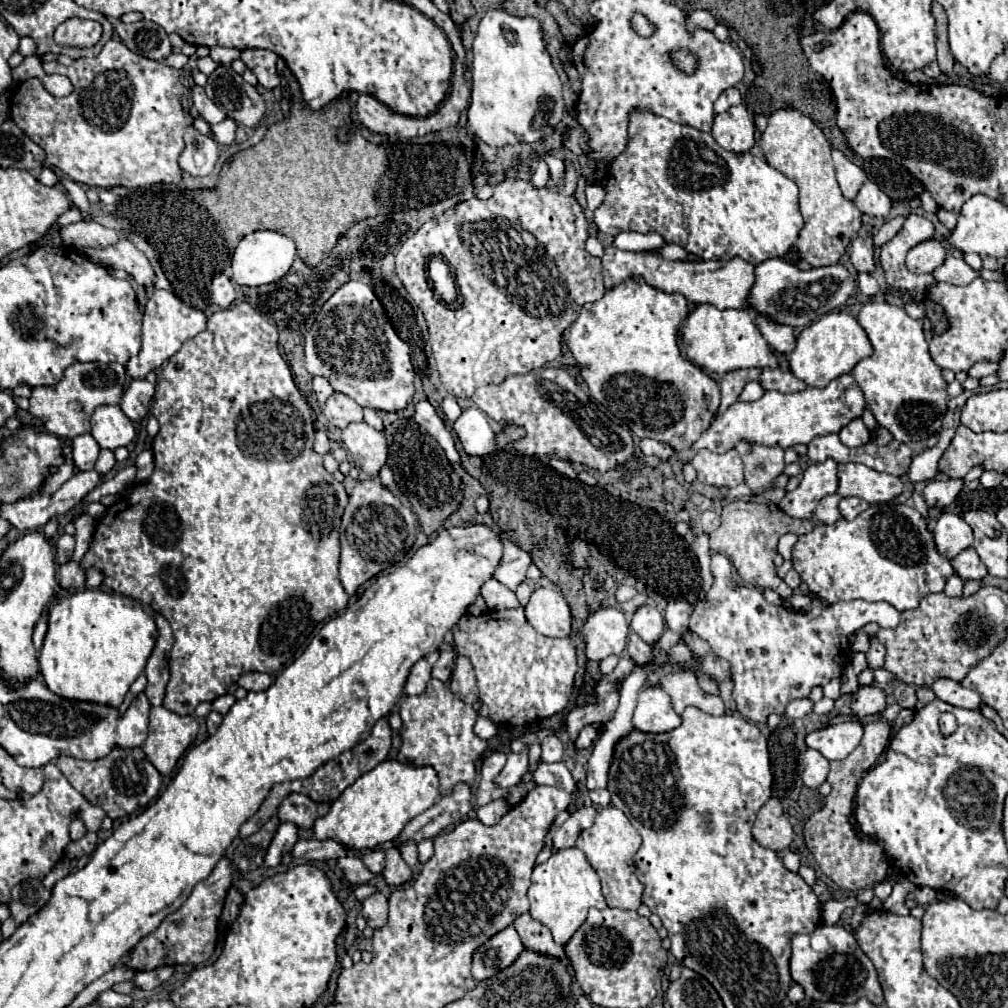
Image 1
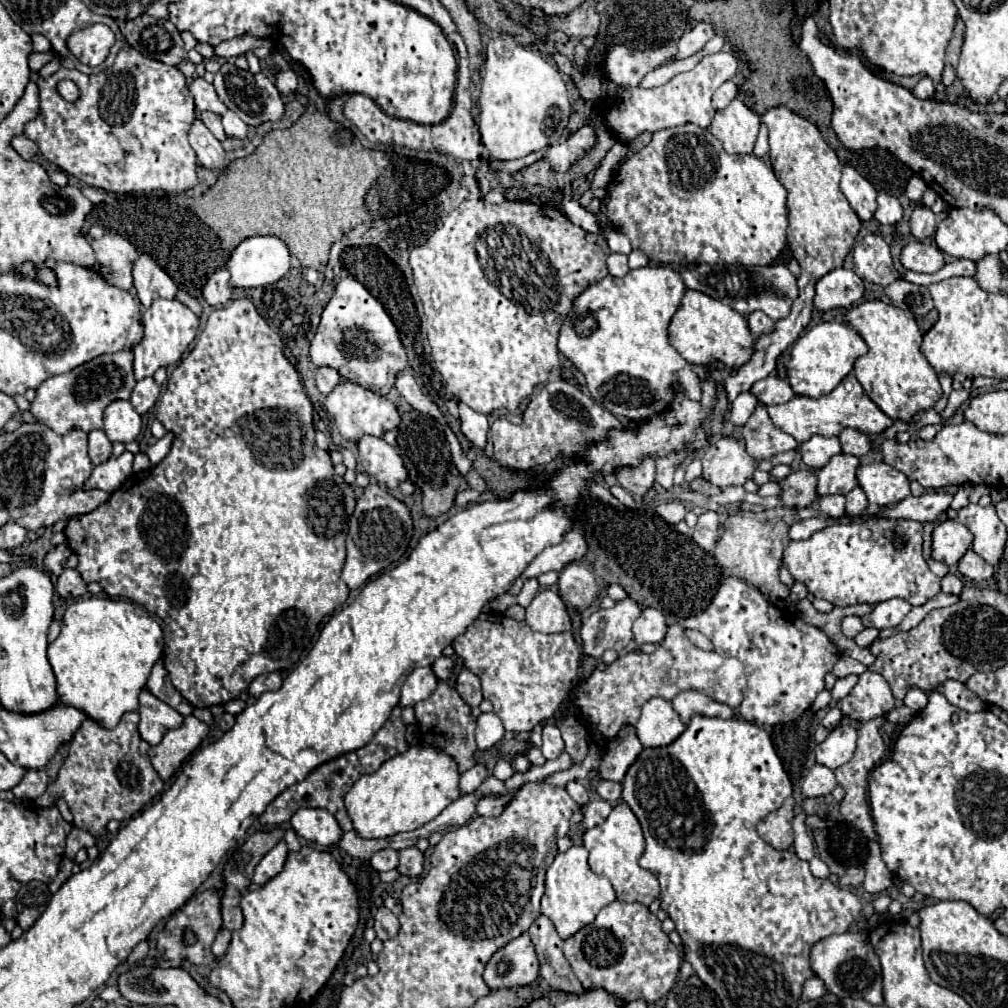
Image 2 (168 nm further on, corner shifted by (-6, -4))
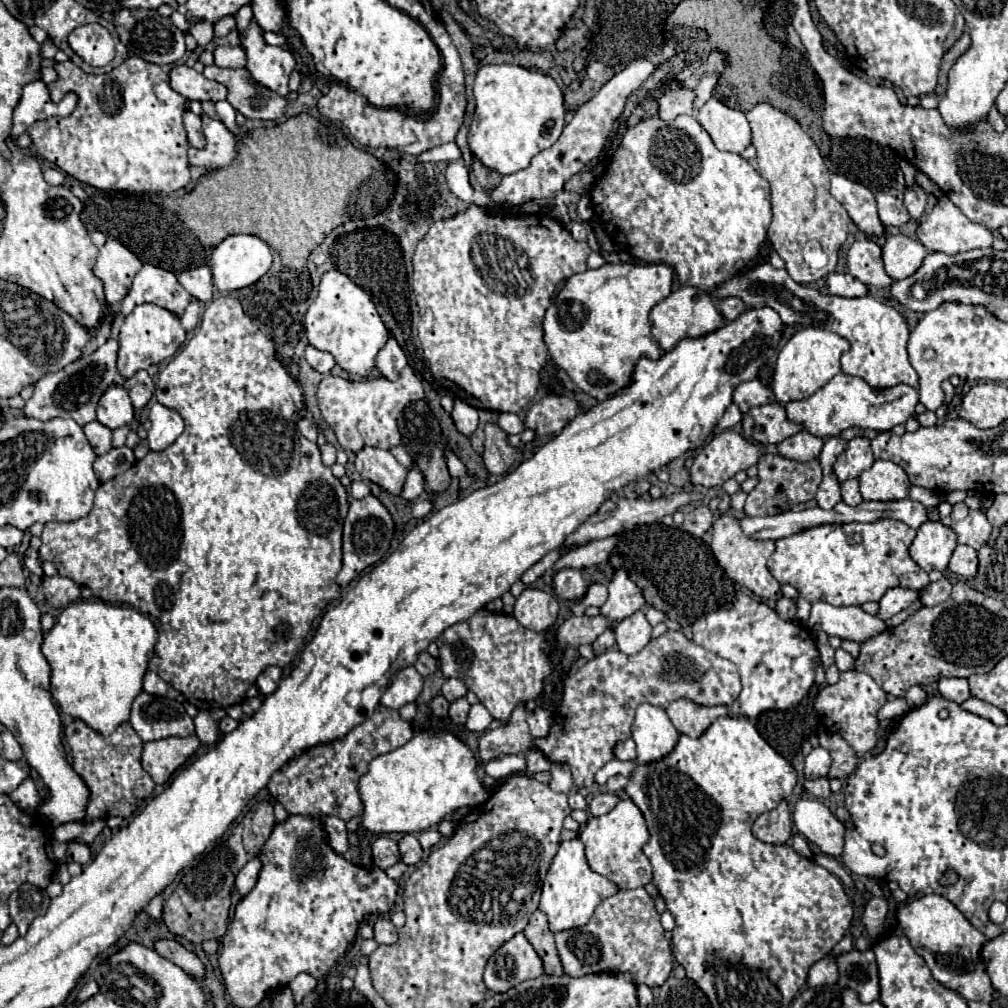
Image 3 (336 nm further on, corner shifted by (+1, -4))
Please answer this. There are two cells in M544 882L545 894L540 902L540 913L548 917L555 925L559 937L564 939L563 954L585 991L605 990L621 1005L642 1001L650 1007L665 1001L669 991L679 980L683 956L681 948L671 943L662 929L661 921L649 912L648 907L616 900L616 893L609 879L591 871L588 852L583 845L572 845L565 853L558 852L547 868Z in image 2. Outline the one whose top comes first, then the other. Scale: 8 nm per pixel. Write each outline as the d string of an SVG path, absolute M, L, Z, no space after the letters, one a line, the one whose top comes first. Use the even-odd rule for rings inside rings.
M572 845L565 853L558 852L547 868L545 891L540 902L540 913L555 925L561 939L570 939L579 929L589 925L603 907L616 901L616 893L607 877L596 875L588 864L588 852L583 845Z
M613 901L595 920L564 940L563 954L585 991L605 990L621 1005L642 1001L654 1006L665 1001L679 980L681 948L669 940L661 921L640 903Z

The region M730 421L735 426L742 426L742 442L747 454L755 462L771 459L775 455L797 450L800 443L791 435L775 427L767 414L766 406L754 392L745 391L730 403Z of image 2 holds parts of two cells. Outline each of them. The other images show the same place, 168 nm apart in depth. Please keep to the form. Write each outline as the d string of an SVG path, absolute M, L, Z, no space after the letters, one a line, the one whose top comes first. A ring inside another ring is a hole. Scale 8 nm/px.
M745 391L735 398L734 403L730 403L729 420L735 426L743 426L751 418L751 415L754 415L754 411L757 410L758 406L766 407L754 392Z
M758 406L742 429L741 440L744 442L747 454L755 459L755 462L771 459L790 449L797 450L800 445L791 435L775 427L767 414L766 407Z

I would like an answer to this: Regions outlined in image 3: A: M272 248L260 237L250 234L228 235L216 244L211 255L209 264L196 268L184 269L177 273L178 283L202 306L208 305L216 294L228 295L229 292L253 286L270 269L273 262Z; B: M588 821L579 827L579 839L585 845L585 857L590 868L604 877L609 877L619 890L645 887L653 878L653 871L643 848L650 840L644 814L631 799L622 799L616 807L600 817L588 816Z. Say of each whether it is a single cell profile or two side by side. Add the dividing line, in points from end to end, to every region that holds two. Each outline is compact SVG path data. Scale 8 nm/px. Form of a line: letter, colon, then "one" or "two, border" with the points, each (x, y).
A: two, border (209, 264), (211, 283), (216, 293)
B: one

